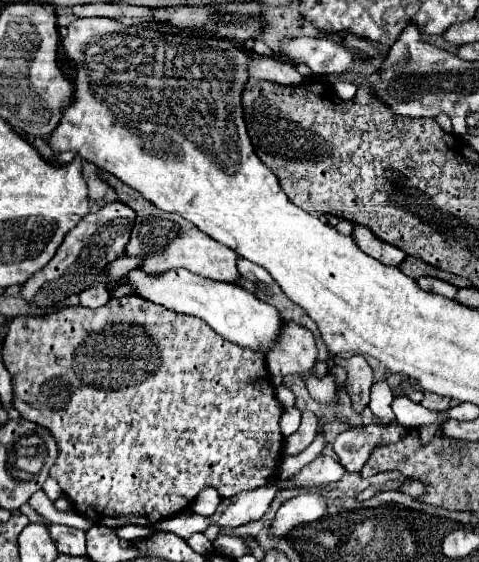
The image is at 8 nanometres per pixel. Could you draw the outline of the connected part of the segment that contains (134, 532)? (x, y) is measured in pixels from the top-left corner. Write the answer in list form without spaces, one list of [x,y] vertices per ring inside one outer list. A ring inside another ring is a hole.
[[[125,525],[125,527],[119,527],[117,529],[117,535],[123,535],[125,541],[135,541],[139,537],[147,537],[147,533],[153,533],[155,529],[153,527],[135,527],[135,525]]]

